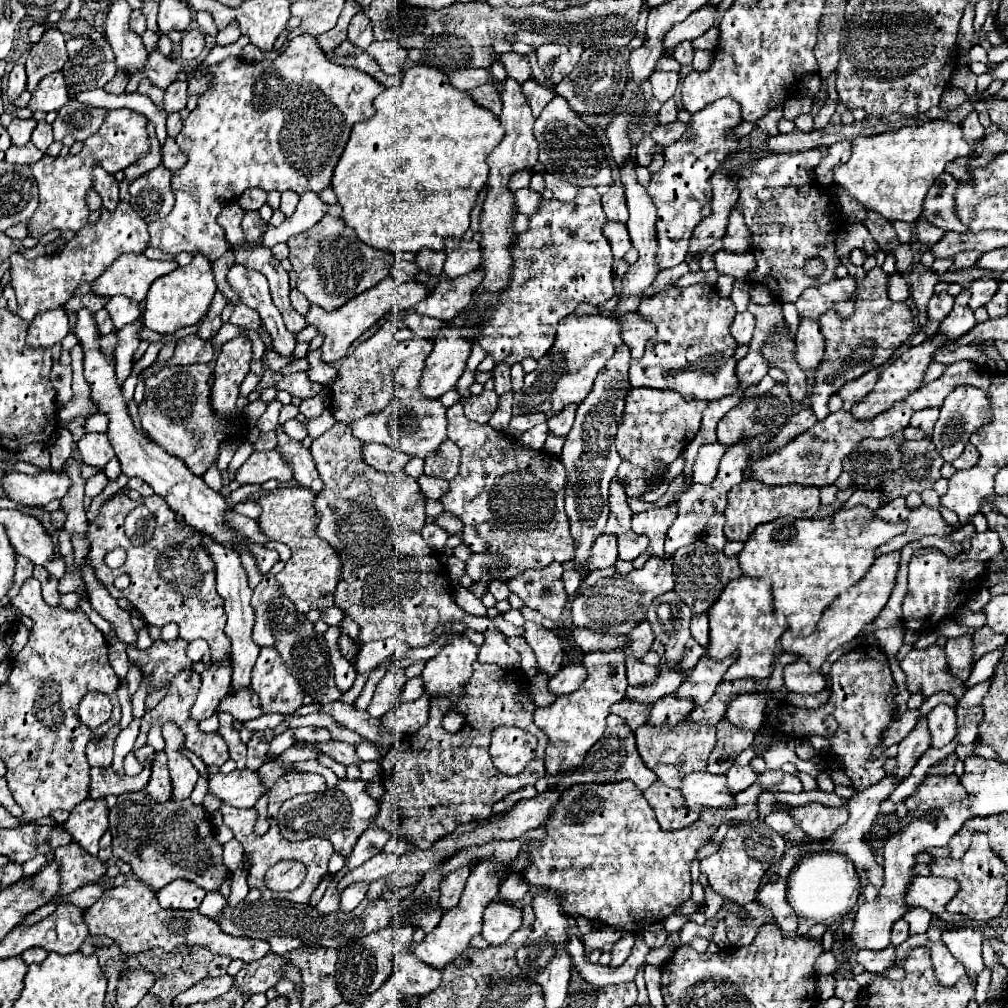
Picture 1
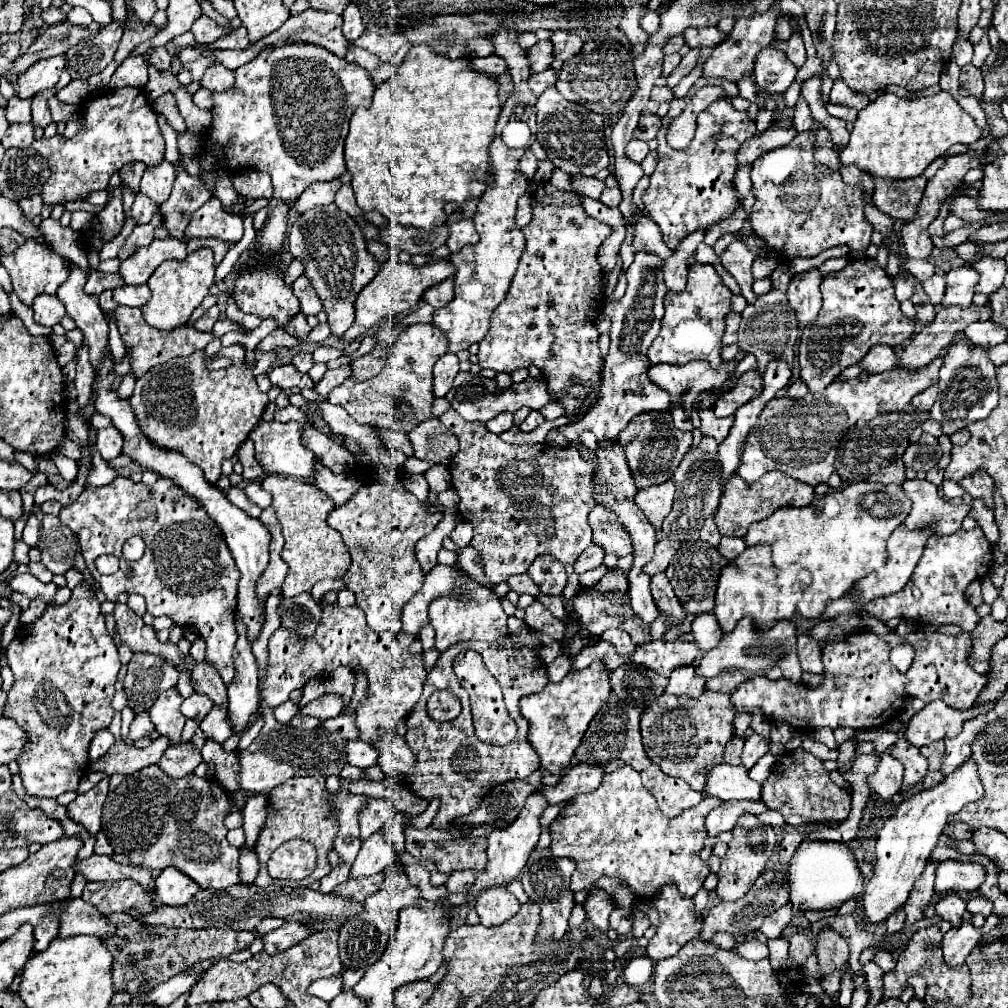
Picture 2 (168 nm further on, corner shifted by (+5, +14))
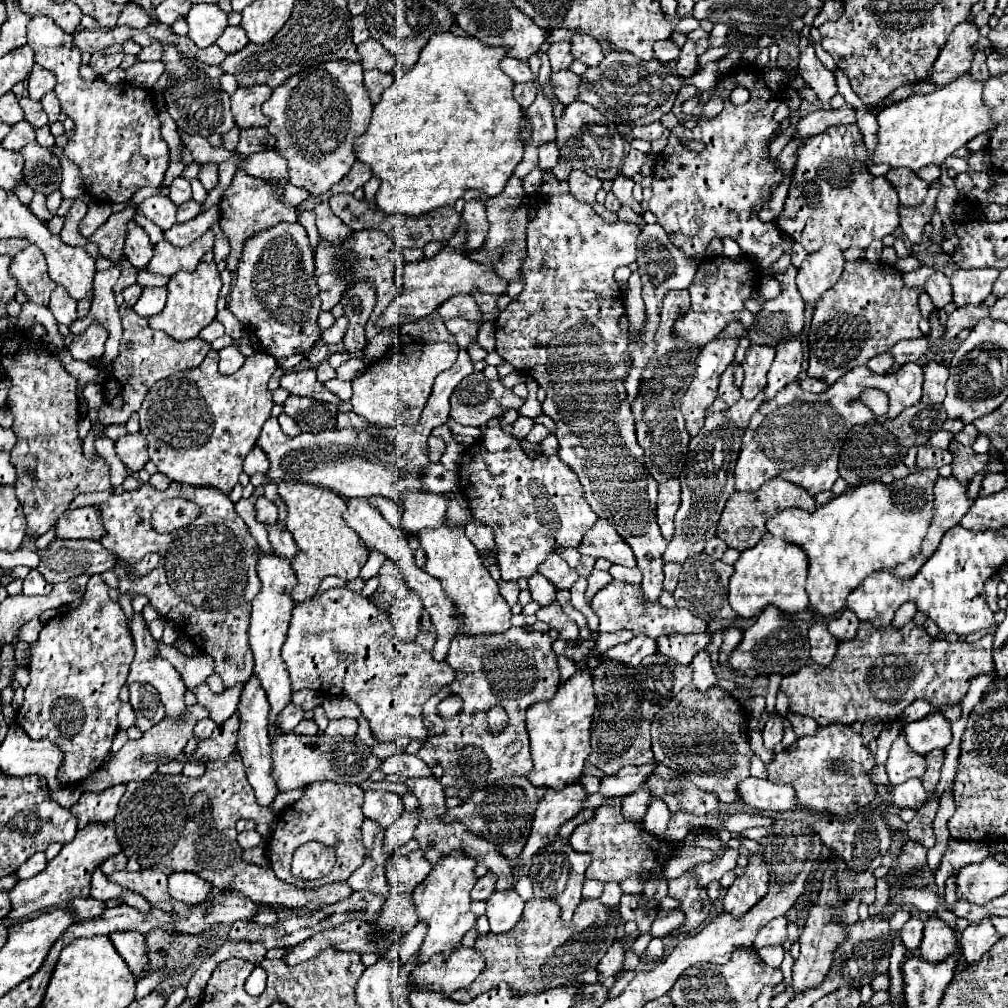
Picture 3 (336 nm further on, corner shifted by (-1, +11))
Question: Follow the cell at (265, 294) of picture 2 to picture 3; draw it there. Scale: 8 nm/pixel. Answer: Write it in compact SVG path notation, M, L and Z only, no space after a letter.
M300 222L276 224L246 240L236 270L236 284L230 292L228 310L246 328L254 330L260 342L260 350L274 358L290 356L296 352L308 352L320 340L320 328L316 324L316 318L320 314L320 298L318 286L314 284L314 254L308 246L308 236Z

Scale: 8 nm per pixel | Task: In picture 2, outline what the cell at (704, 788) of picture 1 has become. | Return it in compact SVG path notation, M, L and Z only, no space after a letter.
M720 763L708 773L708 783L704 787L704 793L714 795L722 801L730 799L758 801L762 799L762 785L748 777L748 769L744 765L734 767L728 763Z

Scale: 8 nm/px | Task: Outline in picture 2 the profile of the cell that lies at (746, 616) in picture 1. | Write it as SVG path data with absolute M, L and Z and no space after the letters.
M752 545L746 547L734 561L730 561L718 581L716 591L716 609L714 615L724 633L730 633L738 621L750 615L758 629L770 629L780 619L790 619L796 607L786 607L782 599L778 599L778 585L776 585L776 567L772 559L772 549L768 545Z

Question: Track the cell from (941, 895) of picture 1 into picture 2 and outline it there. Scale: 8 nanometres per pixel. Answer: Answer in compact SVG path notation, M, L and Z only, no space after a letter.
M942 861L936 869L936 893L956 893L960 897L968 897L978 891L986 879L988 871L980 863L964 863L964 861Z

